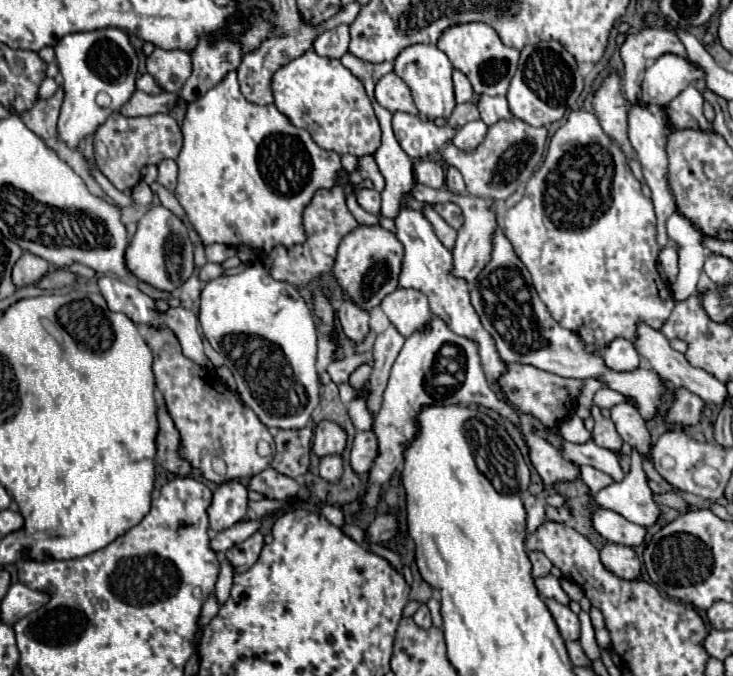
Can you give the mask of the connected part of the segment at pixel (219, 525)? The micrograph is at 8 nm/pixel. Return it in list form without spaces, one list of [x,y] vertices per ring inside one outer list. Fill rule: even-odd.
[[[224,482],[208,508],[210,528],[212,530],[226,530],[238,520],[248,514],[248,490],[240,482]]]

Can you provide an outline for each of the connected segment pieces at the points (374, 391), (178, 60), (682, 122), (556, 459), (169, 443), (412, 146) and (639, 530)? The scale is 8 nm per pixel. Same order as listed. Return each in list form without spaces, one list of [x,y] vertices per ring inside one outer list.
[[[390,326],[386,332],[382,332],[376,338],[374,352],[372,352],[374,354],[374,372],[372,372],[370,390],[366,396],[366,408],[370,410],[372,416],[376,416],[376,412],[382,406],[382,392],[386,388],[390,368],[402,348],[402,344],[404,344],[404,338],[400,334],[396,334],[394,326]]]
[[[154,48],[146,60],[146,70],[164,92],[180,92],[192,72],[190,54],[184,50]]]
[[[688,86],[666,108],[670,124],[674,128],[694,128],[694,130],[712,132],[712,124],[702,114],[702,104],[704,104],[704,98],[698,92],[698,88]]]
[[[520,414],[520,430],[526,438],[526,444],[530,448],[530,462],[536,468],[536,472],[542,476],[542,480],[546,484],[554,484],[554,482],[564,482],[564,480],[574,480],[576,476],[580,476],[580,470],[570,464],[568,460],[564,460],[556,448],[552,444],[548,444],[544,438],[532,434],[530,428],[546,428],[542,426],[536,418],[528,416],[528,414]]]
[[[162,404],[158,408],[158,424],[160,424],[160,432],[158,432],[158,456],[156,462],[176,474],[176,476],[190,476],[194,474],[194,468],[188,460],[182,460],[182,456],[178,456],[178,448],[180,448],[180,436],[178,430],[174,428],[174,422],[170,420],[170,414],[166,412],[166,406]]]
[[[396,112],[392,116],[392,128],[398,144],[412,160],[424,160],[428,156],[434,156],[456,134],[456,128],[450,124],[436,126],[434,122],[422,120],[406,112]]]
[[[596,508],[592,514],[592,528],[606,540],[614,544],[624,544],[624,546],[638,546],[644,542],[646,530],[638,524],[628,522],[624,516],[606,510],[606,508]]]

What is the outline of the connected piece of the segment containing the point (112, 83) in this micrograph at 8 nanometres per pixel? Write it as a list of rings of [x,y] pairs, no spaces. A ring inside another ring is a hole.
[[[102,28],[92,32],[68,34],[54,46],[60,74],[66,82],[66,98],[58,120],[58,140],[68,148],[78,150],[84,136],[94,134],[96,128],[124,102],[130,100],[136,90],[138,56],[128,40],[128,34],[120,28]]]

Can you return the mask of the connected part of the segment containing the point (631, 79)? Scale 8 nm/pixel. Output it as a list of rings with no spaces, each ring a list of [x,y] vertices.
[[[642,28],[636,34],[626,34],[626,40],[620,44],[620,58],[624,62],[624,92],[632,104],[640,100],[640,78],[642,78],[644,68],[650,66],[658,56],[662,56],[666,52],[686,56],[686,48],[674,32],[656,30],[656,28]]]

